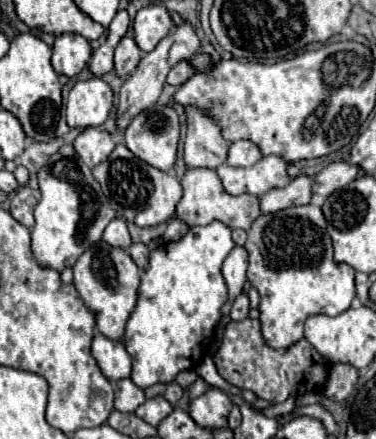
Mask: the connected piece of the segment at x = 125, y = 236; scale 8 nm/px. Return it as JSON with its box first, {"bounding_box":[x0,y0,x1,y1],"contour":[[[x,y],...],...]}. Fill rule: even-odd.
{"bounding_box":[103,219,131,249],"contour":[[[113,219],[105,233],[103,233],[103,239],[113,245],[113,247],[121,247],[121,249],[129,249],[131,247],[131,235],[129,235],[129,229],[127,229],[127,223],[125,219]]]}

